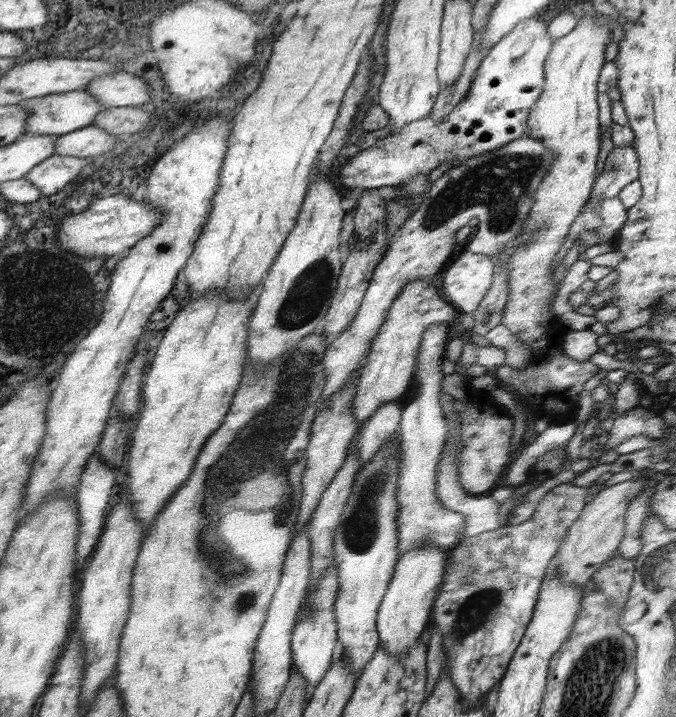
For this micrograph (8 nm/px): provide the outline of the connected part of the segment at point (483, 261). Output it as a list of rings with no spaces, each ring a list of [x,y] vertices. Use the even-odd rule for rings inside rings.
[[[467,250],[443,273],[442,290],[458,311],[472,313],[488,294],[495,274],[493,258]]]

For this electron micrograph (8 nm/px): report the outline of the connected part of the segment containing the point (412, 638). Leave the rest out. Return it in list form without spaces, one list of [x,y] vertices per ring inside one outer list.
[[[424,545],[417,549],[404,551],[397,560],[393,580],[389,584],[381,609],[377,615],[377,632],[380,634],[381,646],[393,655],[405,653],[422,638],[424,628],[430,618],[434,598],[439,594],[442,578],[445,578],[446,551],[436,545]]]

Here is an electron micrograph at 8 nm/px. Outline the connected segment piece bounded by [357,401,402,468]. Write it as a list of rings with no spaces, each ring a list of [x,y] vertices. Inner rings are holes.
[[[390,401],[378,407],[372,418],[363,422],[357,448],[361,456],[361,468],[379,451],[379,448],[399,430],[402,410],[397,401]]]

